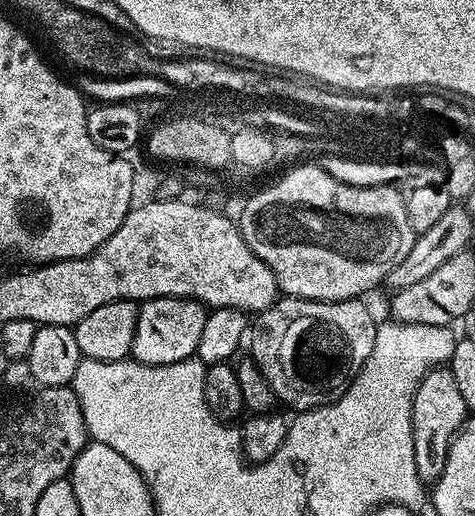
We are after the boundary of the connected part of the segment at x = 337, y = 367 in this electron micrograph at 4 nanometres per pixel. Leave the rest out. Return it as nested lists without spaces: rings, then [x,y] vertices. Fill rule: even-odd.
[[[282,297],[275,301],[265,311],[257,312],[256,318],[258,319],[248,331],[248,341],[250,337],[250,351],[248,351],[249,358],[254,360],[254,364],[260,369],[260,373],[268,381],[268,385],[272,389],[275,400],[279,404],[287,403],[290,407],[295,407],[295,412],[301,413],[310,411],[313,407],[324,407],[327,403],[334,403],[342,394],[350,388],[350,382],[360,373],[360,369],[368,361],[368,357],[372,353],[372,345],[376,341],[376,333],[378,332],[378,323],[374,315],[368,308],[362,304],[361,298],[345,299],[344,301],[336,301],[335,303],[321,303],[315,299],[296,299],[293,297]]]

